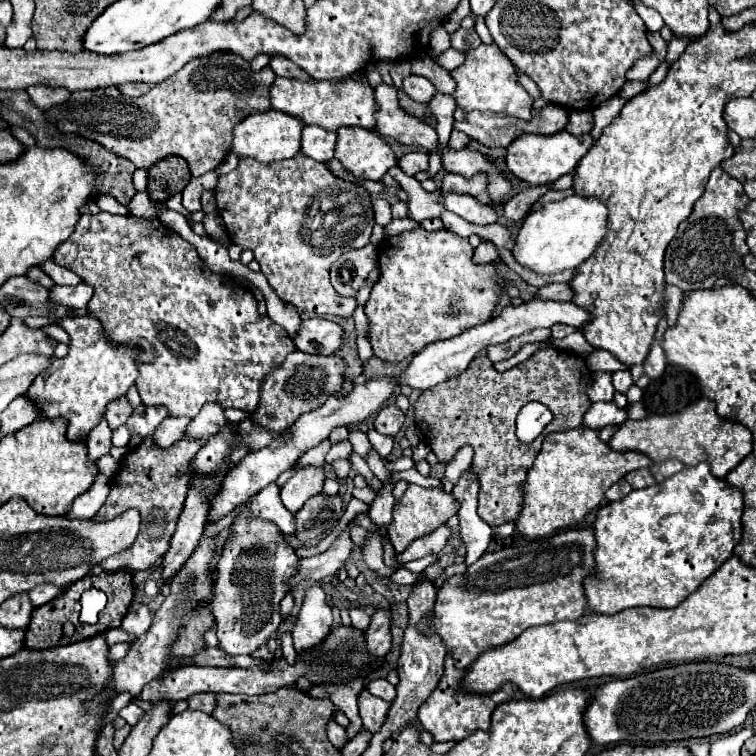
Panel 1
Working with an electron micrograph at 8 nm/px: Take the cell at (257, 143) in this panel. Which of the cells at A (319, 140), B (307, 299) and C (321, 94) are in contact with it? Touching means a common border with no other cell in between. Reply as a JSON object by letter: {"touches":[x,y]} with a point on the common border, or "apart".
{"A":{"touches":[300,138]},"B":{"touches":[270,162]},"C":{"touches":[289,114]}}

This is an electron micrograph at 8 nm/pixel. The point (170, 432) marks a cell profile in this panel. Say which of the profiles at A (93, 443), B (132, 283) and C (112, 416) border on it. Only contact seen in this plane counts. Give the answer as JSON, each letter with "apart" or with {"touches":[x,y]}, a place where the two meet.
{"A":"apart","B":{"touches":[180,415]},"C":"apart"}

